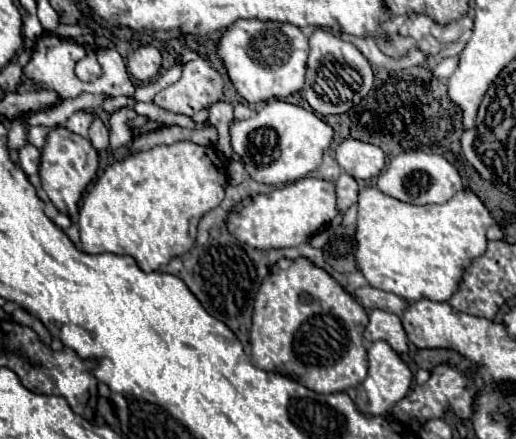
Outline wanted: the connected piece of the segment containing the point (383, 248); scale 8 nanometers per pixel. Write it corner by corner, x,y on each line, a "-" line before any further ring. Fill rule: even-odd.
368,186
358,194
356,266
370,286
394,292
406,302
424,296
444,302
458,288
464,266
486,250
486,228
492,224
492,214
470,190
444,204
414,206

